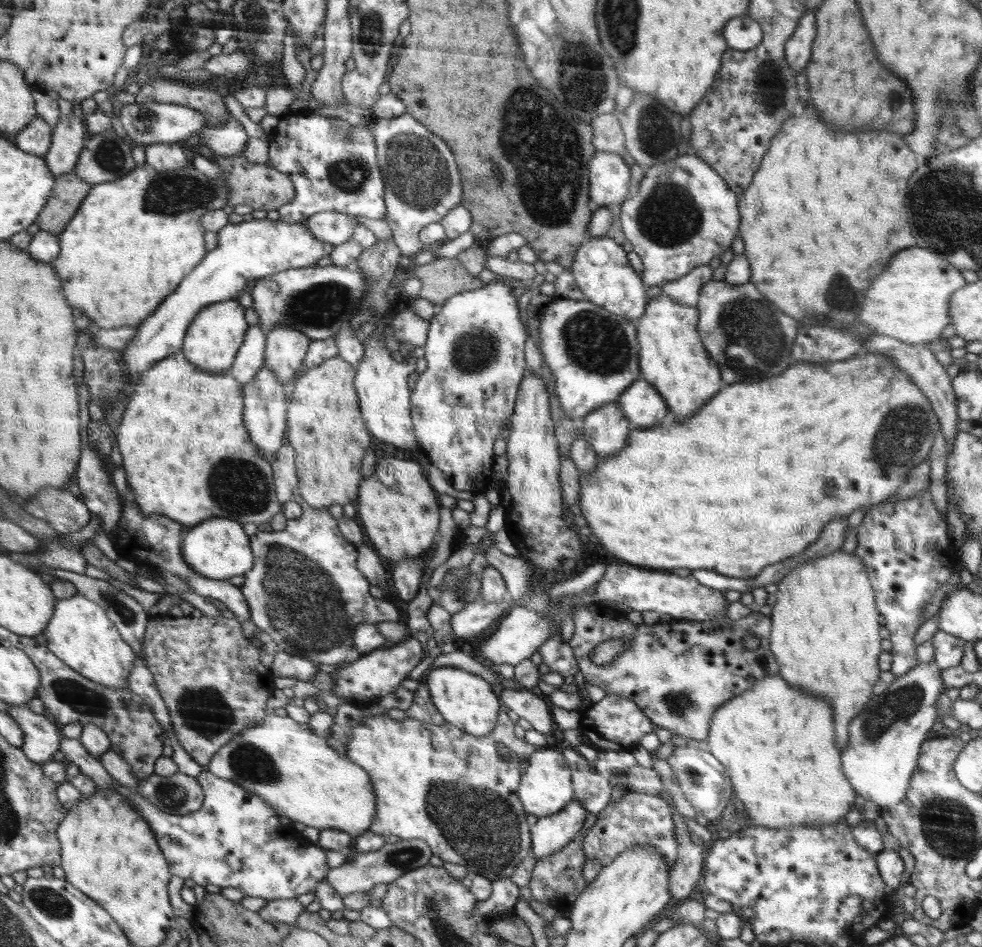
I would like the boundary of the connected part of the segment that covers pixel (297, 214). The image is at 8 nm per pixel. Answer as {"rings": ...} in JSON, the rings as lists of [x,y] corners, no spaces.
{"rings":[[[314,113],[287,114],[279,119],[274,133],[268,137],[269,160],[266,164],[275,168],[291,178],[295,186],[296,196],[281,209],[278,209],[279,220],[282,222],[294,223],[306,221],[318,213],[325,213],[330,210],[345,212],[376,218],[386,218],[388,210],[385,202],[386,182],[380,163],[377,158],[376,135],[369,130],[374,118],[368,125],[352,126],[348,121],[340,118],[322,117]]]}

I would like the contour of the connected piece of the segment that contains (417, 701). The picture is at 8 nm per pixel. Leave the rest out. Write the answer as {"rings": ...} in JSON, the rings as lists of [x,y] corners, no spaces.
{"rings":[[[425,683],[420,684],[416,691],[412,692],[414,700],[408,710],[400,710],[397,708],[389,709],[387,714],[395,720],[403,721],[404,719],[416,719],[430,724],[444,724],[443,716],[436,710],[433,705],[429,688]]]}

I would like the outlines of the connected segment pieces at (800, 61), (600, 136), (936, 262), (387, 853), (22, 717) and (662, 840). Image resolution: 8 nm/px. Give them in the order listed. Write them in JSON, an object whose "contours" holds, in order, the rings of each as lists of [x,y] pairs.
{"contours":[[[[807,10],[802,15],[796,30],[785,44],[786,60],[795,76],[797,72],[804,72],[811,57],[811,48],[817,33],[815,11]]],[[[615,112],[597,116],[592,122],[593,146],[596,151],[624,155],[625,138]]],[[[912,246],[890,260],[890,266],[874,278],[864,302],[860,304],[858,324],[868,326],[873,333],[892,336],[906,344],[928,344],[941,338],[948,324],[950,297],[966,286],[961,270],[930,249]]],[[[412,838],[400,839],[393,844],[386,843],[382,849],[368,853],[354,853],[339,866],[332,867],[325,880],[331,886],[331,894],[338,892],[340,898],[353,892],[370,892],[375,884],[388,884],[402,876],[405,869],[422,867],[429,864],[433,853],[425,840]]],[[[27,705],[14,706],[7,712],[22,729],[24,740],[21,749],[32,762],[52,761],[58,752],[62,732],[46,714],[32,712]]],[[[628,792],[618,803],[609,803],[597,815],[594,826],[587,830],[584,840],[580,843],[587,860],[598,861],[602,867],[613,862],[626,851],[634,847],[656,847],[658,855],[667,860],[670,870],[678,857],[678,841],[676,840],[676,826],[672,822],[672,810],[662,800],[662,797],[642,794],[642,792]]]]}

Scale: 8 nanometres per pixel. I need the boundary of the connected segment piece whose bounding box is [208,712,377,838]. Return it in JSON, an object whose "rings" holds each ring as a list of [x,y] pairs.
{"rings":[[[271,712],[262,722],[243,730],[227,742],[208,764],[208,772],[228,780],[240,788],[258,796],[264,803],[292,822],[296,821],[319,830],[342,830],[356,838],[369,831],[376,817],[377,795],[369,774],[358,763],[328,746],[324,737],[313,731],[307,723],[296,722]]]}

